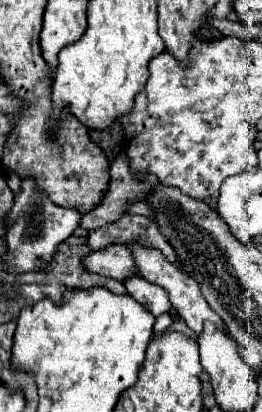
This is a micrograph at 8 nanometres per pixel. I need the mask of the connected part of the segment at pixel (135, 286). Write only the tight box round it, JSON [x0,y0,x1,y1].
[123,276,171,316]

